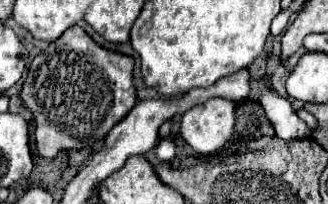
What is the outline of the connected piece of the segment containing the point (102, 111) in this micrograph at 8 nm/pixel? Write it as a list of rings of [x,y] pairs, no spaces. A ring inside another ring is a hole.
[[[77,25],[69,27],[59,39],[49,43],[49,47],[31,61],[27,79],[23,81],[19,95],[21,105],[29,109],[35,119],[35,145],[39,155],[53,159],[59,151],[79,151],[83,147],[93,147],[95,143],[99,143],[99,139],[103,139],[113,129],[113,125],[119,123],[137,103],[133,87],[133,65],[133,57],[103,49]]]

